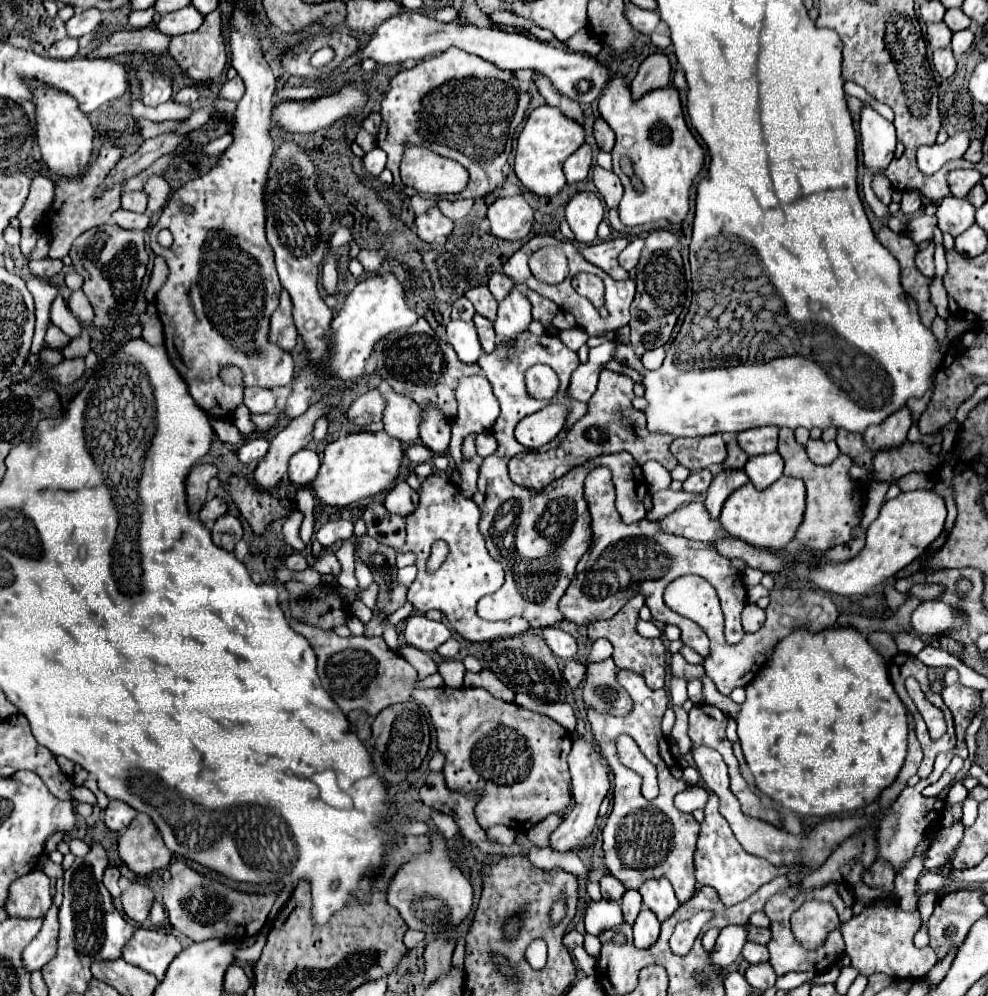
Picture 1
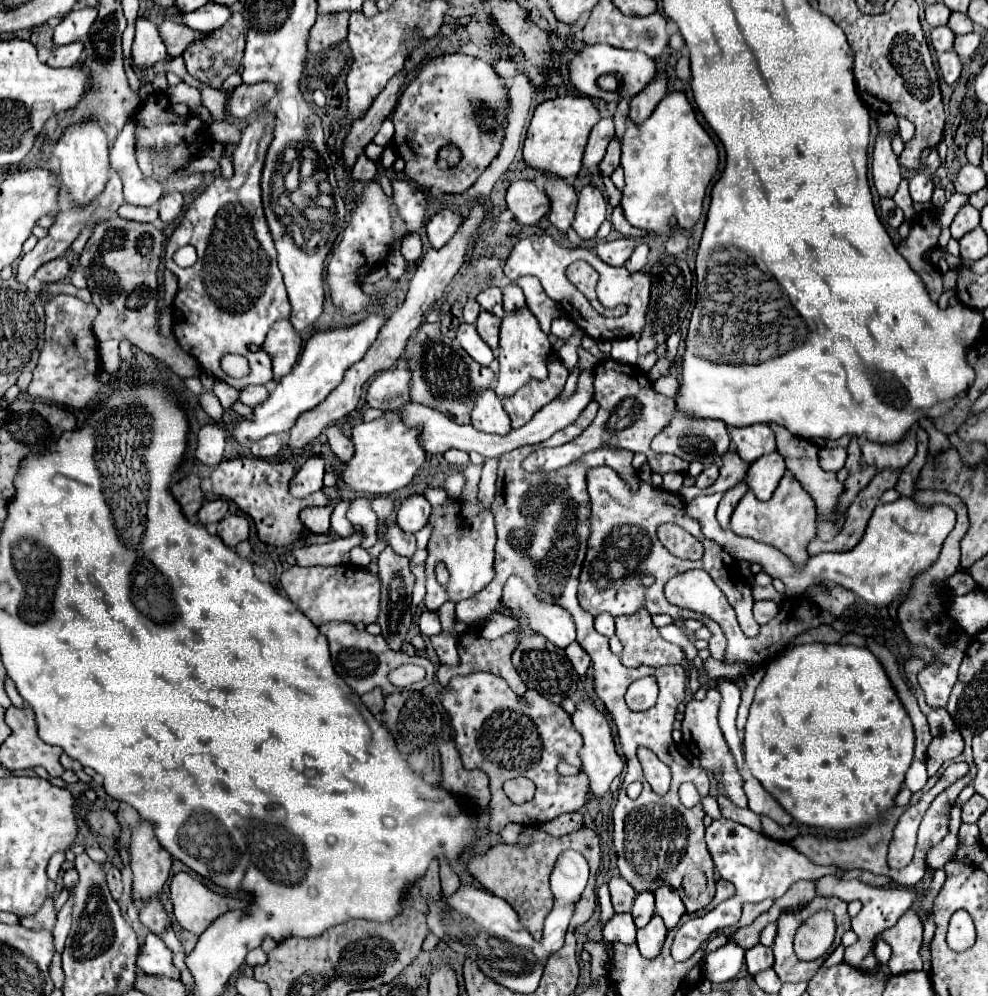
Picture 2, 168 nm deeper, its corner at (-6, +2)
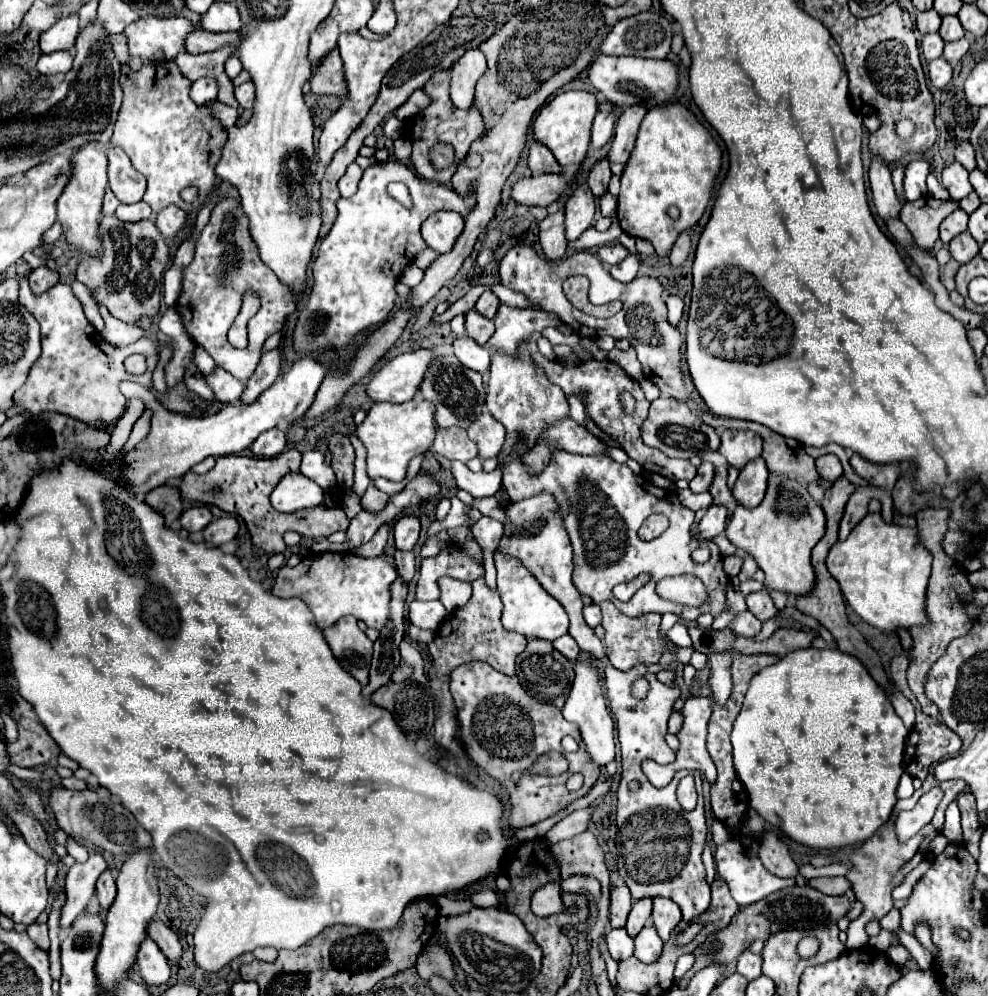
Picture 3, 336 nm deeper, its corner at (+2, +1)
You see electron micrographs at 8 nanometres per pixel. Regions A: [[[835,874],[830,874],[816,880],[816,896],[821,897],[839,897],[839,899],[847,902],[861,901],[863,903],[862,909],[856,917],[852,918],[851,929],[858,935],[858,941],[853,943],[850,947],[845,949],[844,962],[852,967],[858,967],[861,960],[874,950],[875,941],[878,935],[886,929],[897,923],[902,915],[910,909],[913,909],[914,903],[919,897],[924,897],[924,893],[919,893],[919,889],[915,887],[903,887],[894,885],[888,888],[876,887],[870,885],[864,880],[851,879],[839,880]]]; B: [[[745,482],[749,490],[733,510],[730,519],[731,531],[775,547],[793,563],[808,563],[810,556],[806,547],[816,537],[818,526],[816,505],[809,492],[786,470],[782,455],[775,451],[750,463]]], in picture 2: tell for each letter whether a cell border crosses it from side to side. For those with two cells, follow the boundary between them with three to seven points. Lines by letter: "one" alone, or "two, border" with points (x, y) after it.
A: one
B: two, border (786, 470), (767, 500), (760, 500), (749, 490)

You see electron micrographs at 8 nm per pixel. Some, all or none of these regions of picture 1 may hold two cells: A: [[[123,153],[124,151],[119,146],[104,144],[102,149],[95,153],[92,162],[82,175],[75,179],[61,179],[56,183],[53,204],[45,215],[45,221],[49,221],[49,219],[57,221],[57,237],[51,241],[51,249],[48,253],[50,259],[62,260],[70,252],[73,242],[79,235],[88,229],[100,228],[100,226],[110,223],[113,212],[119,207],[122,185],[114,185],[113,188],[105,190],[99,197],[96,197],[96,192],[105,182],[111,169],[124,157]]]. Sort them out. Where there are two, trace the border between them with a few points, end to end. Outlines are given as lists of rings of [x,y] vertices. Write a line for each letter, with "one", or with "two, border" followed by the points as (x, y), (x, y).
A: one

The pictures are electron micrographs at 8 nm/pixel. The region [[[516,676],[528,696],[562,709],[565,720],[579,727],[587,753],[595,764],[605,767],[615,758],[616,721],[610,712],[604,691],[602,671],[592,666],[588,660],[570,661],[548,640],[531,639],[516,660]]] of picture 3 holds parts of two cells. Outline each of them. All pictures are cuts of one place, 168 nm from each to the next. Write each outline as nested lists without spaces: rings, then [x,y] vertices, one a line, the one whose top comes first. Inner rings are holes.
[[[531,639],[528,641],[525,651],[521,652],[516,660],[516,676],[528,696],[562,709],[574,680],[574,663],[557,651],[552,642],[543,639]]]
[[[588,660],[574,661],[574,680],[571,685],[569,696],[562,706],[565,720],[579,727],[583,743],[587,753],[599,767],[605,767],[615,758],[616,721],[610,712],[610,707],[603,687],[603,672],[592,666]]]

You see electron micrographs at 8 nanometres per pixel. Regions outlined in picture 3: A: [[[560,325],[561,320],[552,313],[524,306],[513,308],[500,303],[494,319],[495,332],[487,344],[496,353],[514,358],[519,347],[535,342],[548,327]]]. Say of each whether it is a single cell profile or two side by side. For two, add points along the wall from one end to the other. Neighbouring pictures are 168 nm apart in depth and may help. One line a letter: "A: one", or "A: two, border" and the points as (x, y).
A: one

